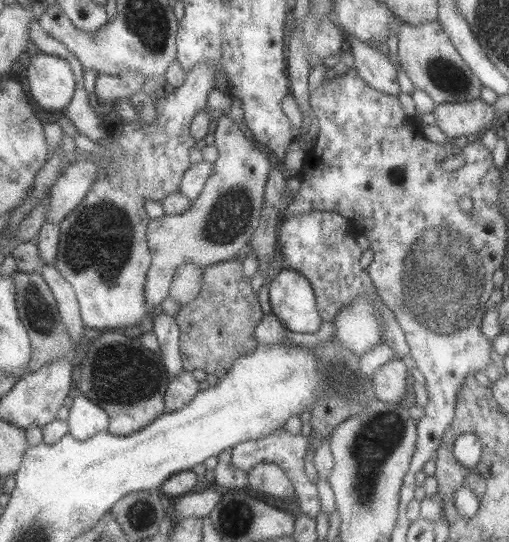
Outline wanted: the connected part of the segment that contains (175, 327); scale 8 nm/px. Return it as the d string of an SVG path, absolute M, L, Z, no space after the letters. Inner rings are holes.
M162 314L155 318L155 335L158 337L161 353L170 371L172 379L176 379L185 370L181 350L182 328L177 316Z

